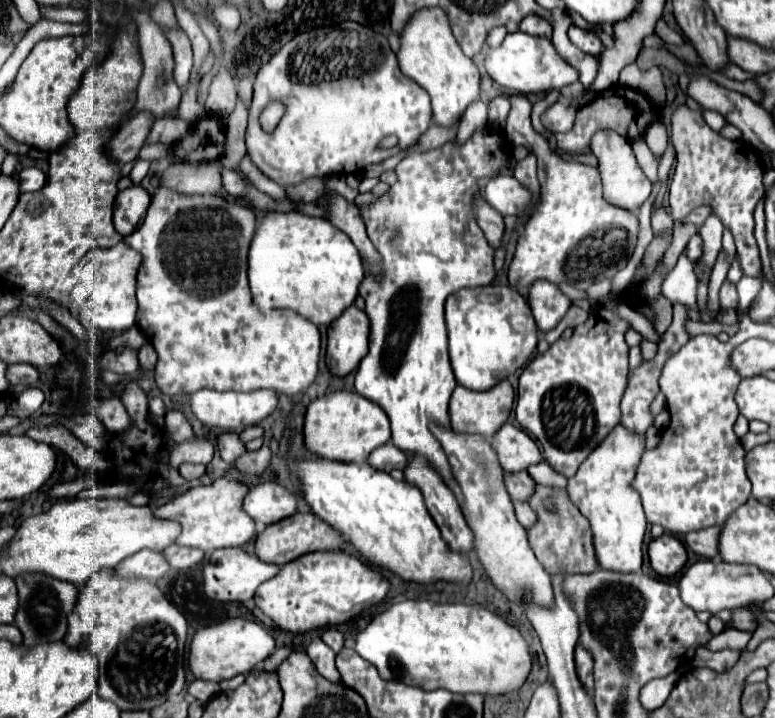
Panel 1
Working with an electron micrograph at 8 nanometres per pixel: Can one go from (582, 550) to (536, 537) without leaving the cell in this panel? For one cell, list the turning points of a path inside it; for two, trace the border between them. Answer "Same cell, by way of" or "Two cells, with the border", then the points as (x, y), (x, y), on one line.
Same cell, by way of (575, 537)

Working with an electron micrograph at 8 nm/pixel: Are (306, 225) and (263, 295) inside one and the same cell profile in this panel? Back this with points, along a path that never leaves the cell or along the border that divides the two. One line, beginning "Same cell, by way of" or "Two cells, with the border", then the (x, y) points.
Same cell, by way of (281, 260)

